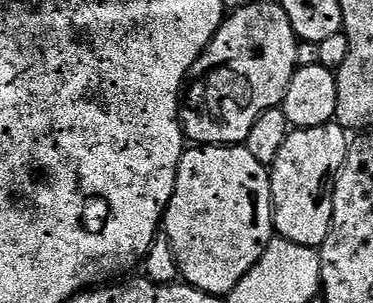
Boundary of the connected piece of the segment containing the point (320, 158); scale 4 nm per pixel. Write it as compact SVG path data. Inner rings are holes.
M337 121L319 127L299 127L291 130L284 145L280 145L280 153L276 153L276 161L269 168L269 173L274 198L274 230L281 238L296 245L321 248L334 223L334 183L338 180L338 174L346 160L347 146L348 131Z

